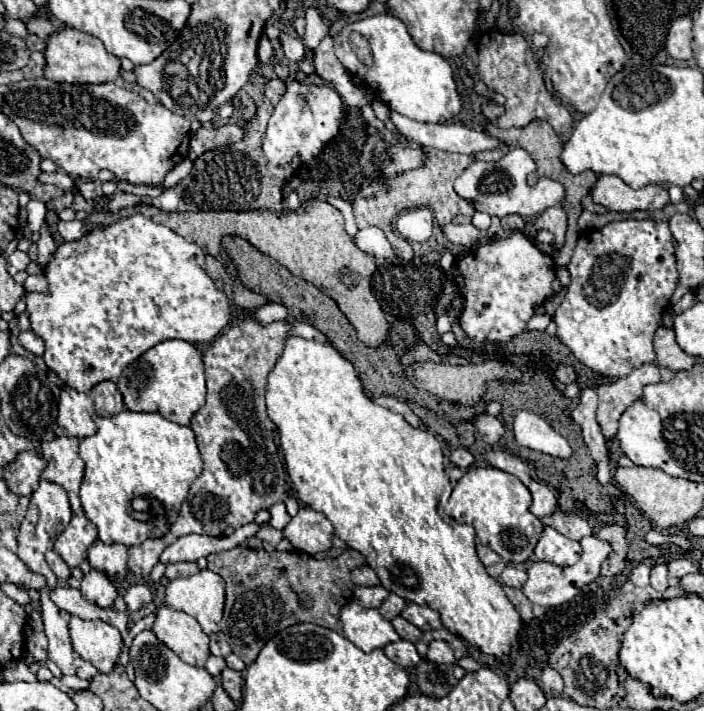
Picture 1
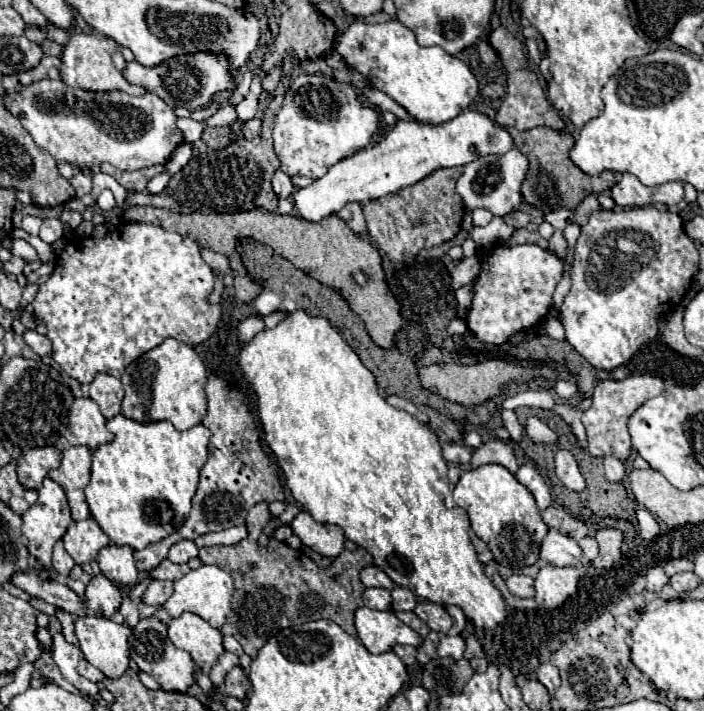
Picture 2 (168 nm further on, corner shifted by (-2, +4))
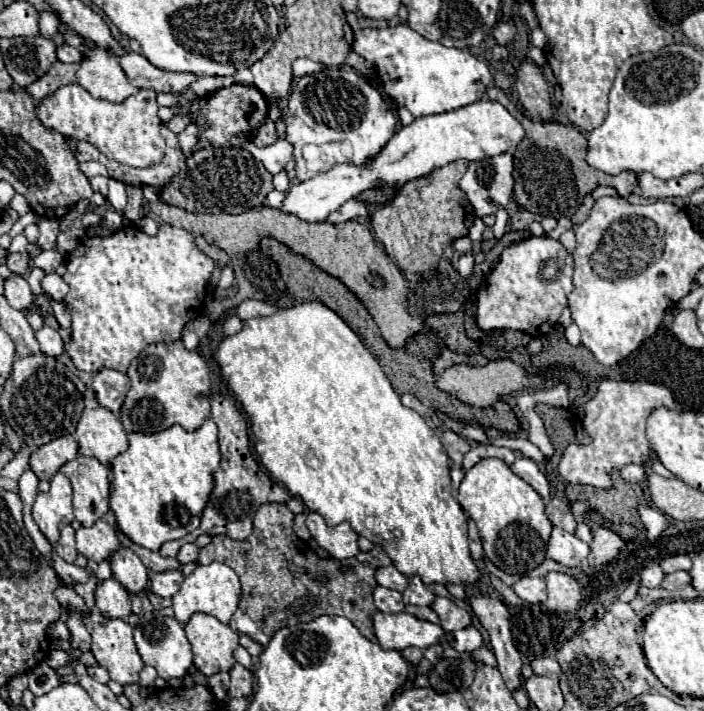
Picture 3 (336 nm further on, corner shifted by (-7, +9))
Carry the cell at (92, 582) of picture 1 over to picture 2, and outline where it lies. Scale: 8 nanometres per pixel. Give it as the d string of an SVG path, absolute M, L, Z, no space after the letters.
M99 574L91 578L91 582L87 584L85 600L87 600L87 606L99 612L103 618L111 618L121 606L121 592L111 580Z

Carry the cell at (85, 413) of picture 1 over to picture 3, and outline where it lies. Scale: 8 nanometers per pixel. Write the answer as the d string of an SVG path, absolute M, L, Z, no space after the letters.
M106 407L84 409L75 431L82 455L96 457L100 463L110 465L112 457L128 449L126 431L116 415Z

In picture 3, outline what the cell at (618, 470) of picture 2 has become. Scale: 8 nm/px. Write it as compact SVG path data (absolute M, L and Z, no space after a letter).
M630 463L630 465L626 465L626 467L620 469L620 475L622 475L624 481L640 483L640 481L644 481L644 467L642 467L642 465L634 465L634 463Z

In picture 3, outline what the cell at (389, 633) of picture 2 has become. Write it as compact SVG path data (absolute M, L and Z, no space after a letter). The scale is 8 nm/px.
M376 611L372 623L374 623L374 635L382 649L396 649L396 651L402 651L406 647L426 649L434 643L444 641L444 629L440 625L420 621L408 613Z

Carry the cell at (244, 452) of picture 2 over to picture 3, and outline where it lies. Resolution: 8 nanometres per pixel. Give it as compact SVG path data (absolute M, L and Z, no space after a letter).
M224 395L212 397L212 419L218 425L218 441L220 441L220 453L222 461L220 467L214 471L214 489L210 493L210 501L202 513L200 527L192 533L188 533L182 539L168 541L160 547L160 555L164 557L176 557L180 545L196 541L200 533L208 535L228 535L232 539L246 539L252 531L252 517L264 503L286 503L290 499L290 493L278 483L272 481L268 473L260 469L256 459L250 453L250 439L248 439L248 423L244 423L242 413L238 411L234 399Z

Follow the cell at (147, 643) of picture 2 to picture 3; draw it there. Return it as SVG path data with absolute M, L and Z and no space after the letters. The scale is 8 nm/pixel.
M160 613L142 615L140 623L134 627L134 641L142 661L146 665L152 665L162 679L184 677L192 667L192 647L184 635L182 625L174 617L166 617Z

